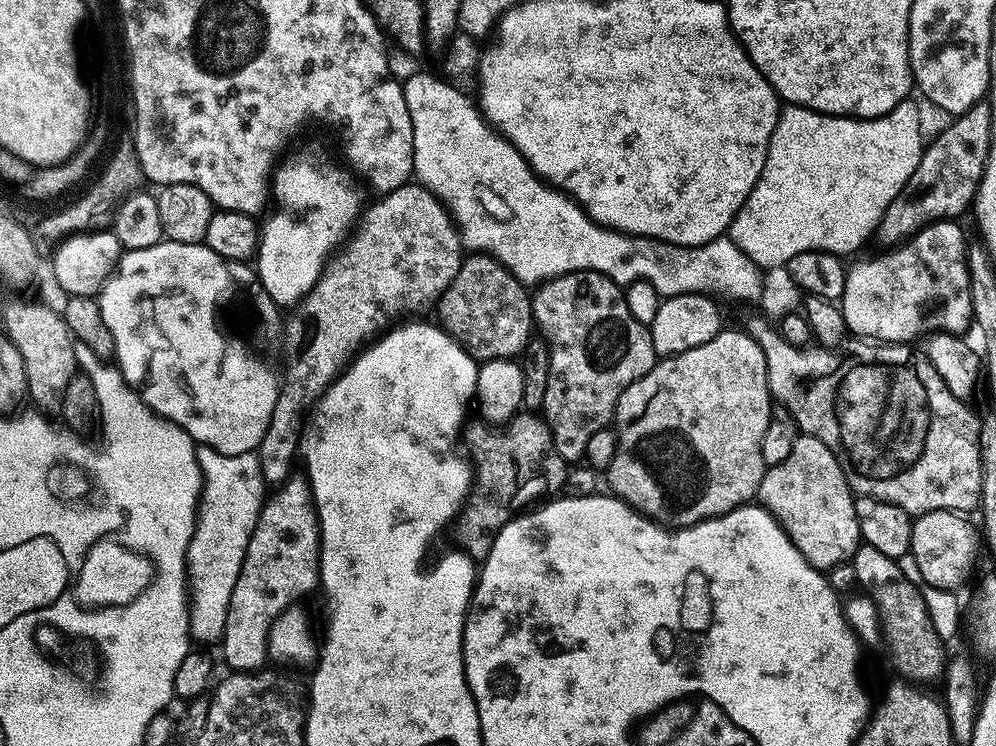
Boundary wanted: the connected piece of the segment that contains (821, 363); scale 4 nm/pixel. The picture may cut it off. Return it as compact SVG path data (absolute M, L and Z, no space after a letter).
M752 320L746 325L748 335L753 336L760 344L762 354L766 358L766 366L768 367L768 389L772 392L773 397L777 401L783 402L792 417L796 419L796 427L805 436L813 436L820 440L822 434L822 424L836 424L832 422L832 392L836 386L834 376L830 376L830 380L826 382L826 374L834 374L834 358L826 356L826 348L819 346L805 346L799 348L790 342L786 342L786 338L781 336L775 327L772 328L764 320Z

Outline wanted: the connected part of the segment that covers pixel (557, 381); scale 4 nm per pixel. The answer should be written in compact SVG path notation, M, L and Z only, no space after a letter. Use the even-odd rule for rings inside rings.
M567 272L564 276L555 276L543 281L531 297L534 324L548 344L550 354L550 378L546 382L542 415L548 421L558 454L562 454L565 462L580 462L584 460L586 442L590 442L591 436L613 423L616 404L626 386L656 365L658 357L652 333L649 325L638 322L638 318L630 314L624 288L600 272Z

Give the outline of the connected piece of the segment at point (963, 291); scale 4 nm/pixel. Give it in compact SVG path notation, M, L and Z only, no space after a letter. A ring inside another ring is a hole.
M937 220L934 224L928 224L910 240L893 247L891 250L884 250L881 256L872 256L869 260L860 260L856 265L849 267L846 271L846 286L842 290L838 301L842 310L842 318L846 318L846 326L849 333L856 338L867 338L872 342L883 342L885 344L906 344L916 342L916 339L927 337L929 334L937 332L951 332L953 334L967 333L967 328L973 327L973 317L971 308L971 282L968 273L968 250L969 245L964 244L964 232L959 228L956 220Z

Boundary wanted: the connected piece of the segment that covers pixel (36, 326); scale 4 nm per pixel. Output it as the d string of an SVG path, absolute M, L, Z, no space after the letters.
M12 304L4 312L3 331L14 346L18 346L18 354L22 354L22 362L26 362L26 382L28 383L28 400L36 403L41 413L52 414L63 402L66 388L70 386L70 378L77 375L76 351L72 333L69 332L63 315L44 304Z

